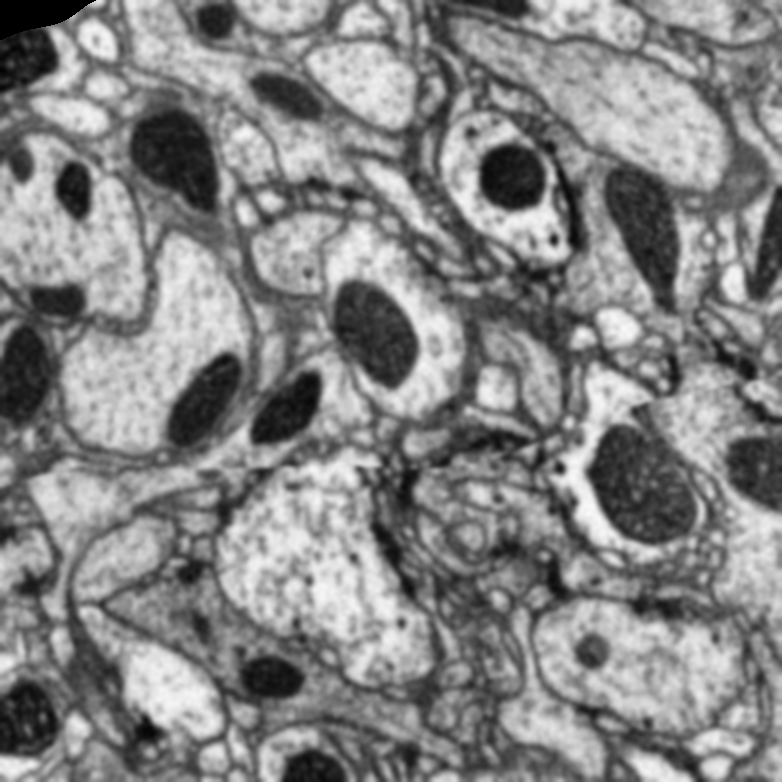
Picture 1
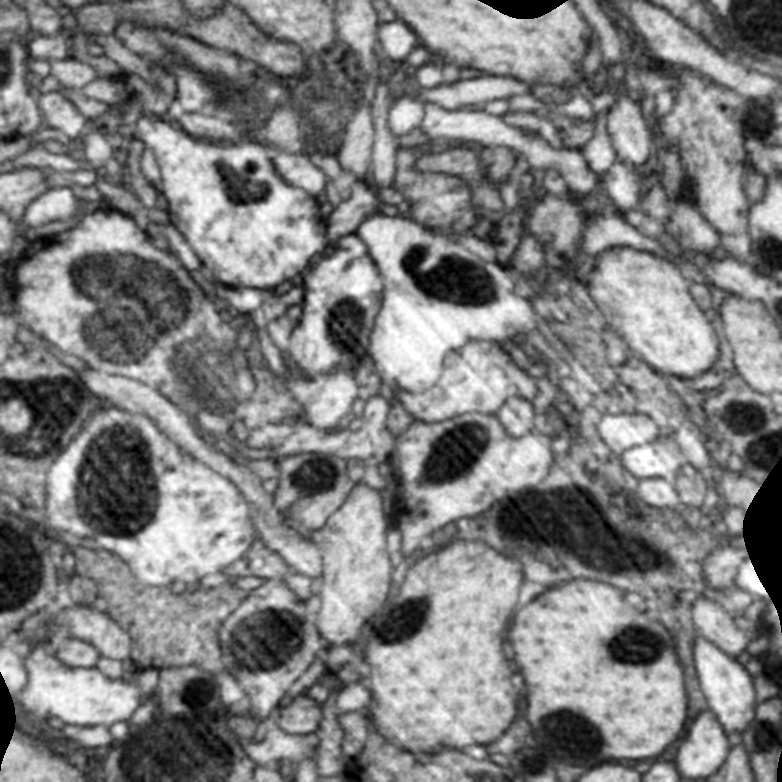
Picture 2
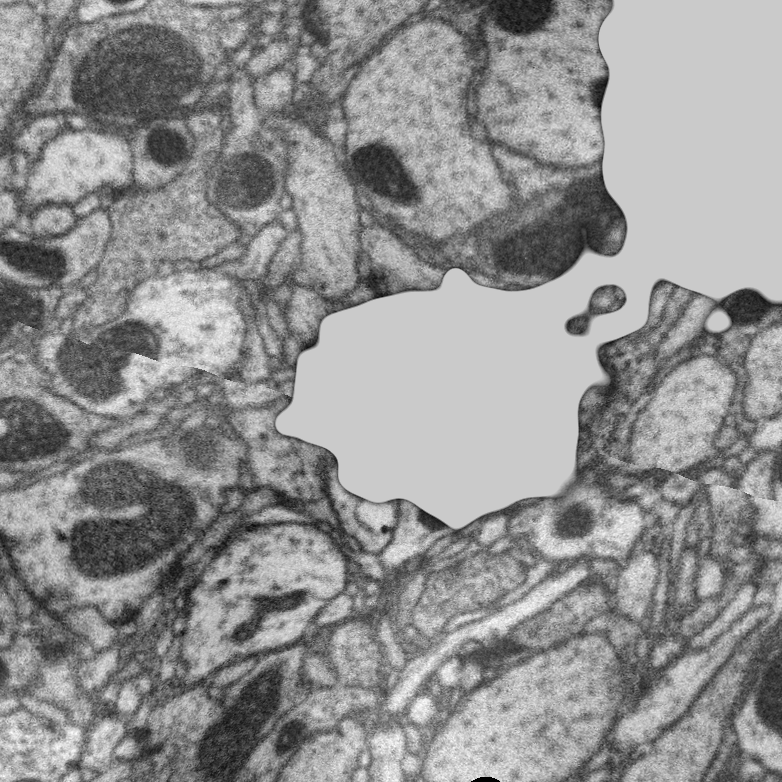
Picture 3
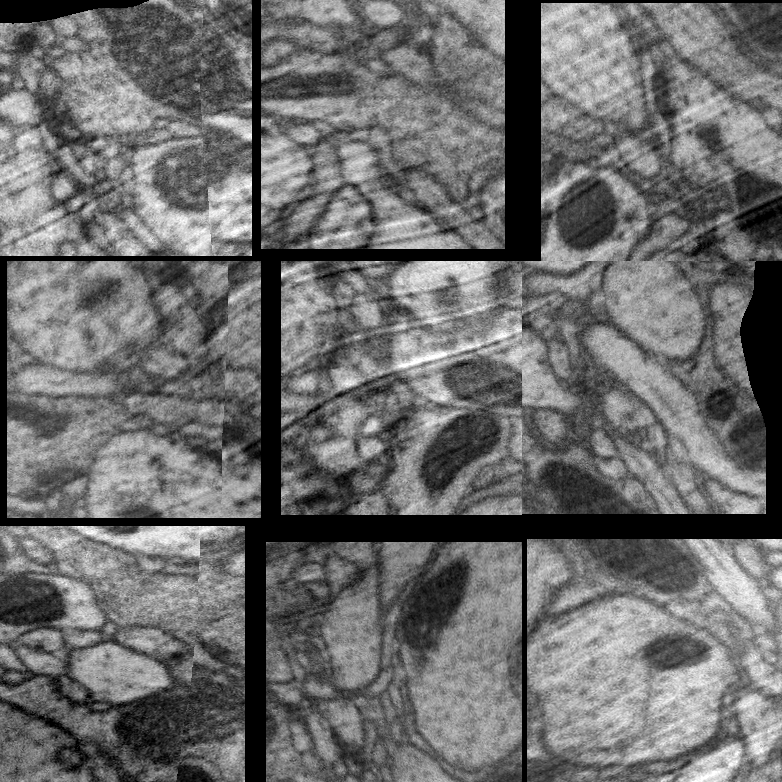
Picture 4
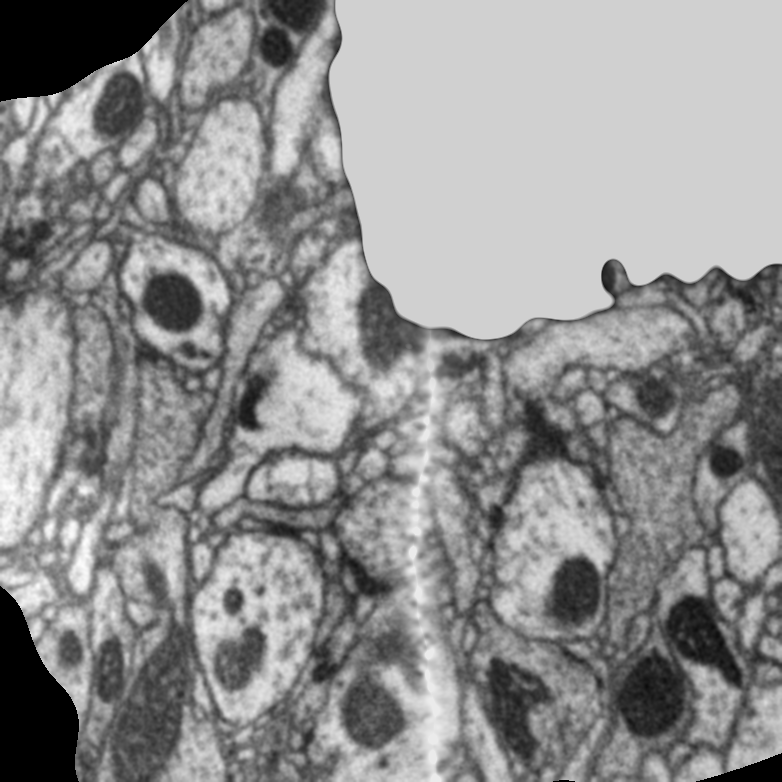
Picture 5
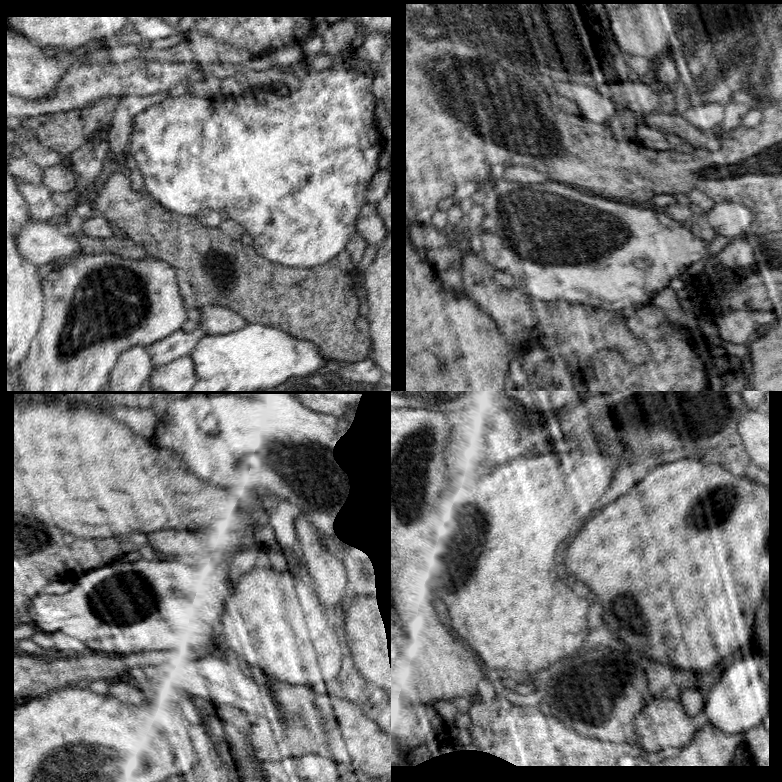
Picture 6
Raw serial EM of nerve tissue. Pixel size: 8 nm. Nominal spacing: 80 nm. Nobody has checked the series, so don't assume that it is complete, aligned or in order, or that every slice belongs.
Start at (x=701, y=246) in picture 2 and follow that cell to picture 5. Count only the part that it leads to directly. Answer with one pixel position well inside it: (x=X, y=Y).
(x=150, y=198)

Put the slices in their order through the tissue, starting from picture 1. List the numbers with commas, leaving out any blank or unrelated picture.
1, 6, 4, 5, 3, 2

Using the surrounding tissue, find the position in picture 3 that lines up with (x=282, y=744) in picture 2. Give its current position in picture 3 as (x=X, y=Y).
(x=250, y=70)

